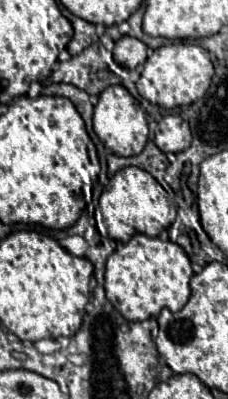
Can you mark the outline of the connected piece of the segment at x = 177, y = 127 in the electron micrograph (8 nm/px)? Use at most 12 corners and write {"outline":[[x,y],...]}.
{"outline":[[165,115],[153,141],[163,153],[191,145],[189,123]]}

